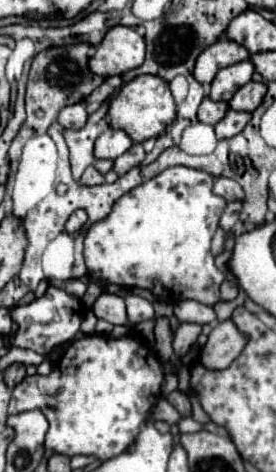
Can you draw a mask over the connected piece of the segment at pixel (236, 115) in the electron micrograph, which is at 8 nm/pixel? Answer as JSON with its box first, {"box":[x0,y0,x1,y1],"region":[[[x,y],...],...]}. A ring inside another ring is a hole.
{"box":[215,109,251,139],"region":[[[229,109],[225,113],[225,117],[215,125],[217,139],[229,139],[229,137],[237,135],[247,125],[249,119],[251,119],[251,113],[239,113],[239,111]]]}

